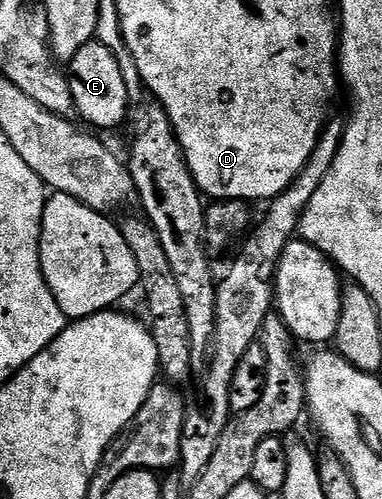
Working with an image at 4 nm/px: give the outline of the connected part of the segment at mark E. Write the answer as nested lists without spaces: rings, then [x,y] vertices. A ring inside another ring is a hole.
[[[92,39],[73,55],[67,73],[69,91],[73,95],[75,113],[83,116],[90,128],[115,129],[127,117],[129,98],[125,87],[125,75],[121,75],[121,63],[113,59],[113,51],[105,47],[98,39]]]

